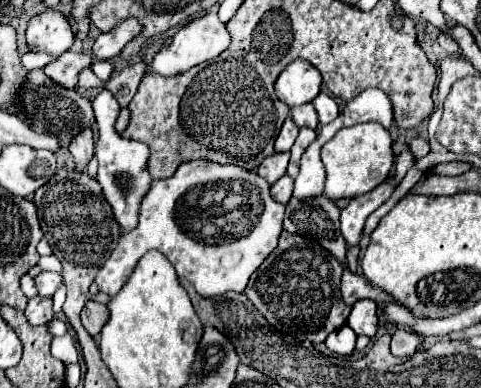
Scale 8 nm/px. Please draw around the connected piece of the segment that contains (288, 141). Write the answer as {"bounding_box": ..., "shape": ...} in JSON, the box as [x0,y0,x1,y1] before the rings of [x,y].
{"bounding_box":[275,117,299,151],"shape":[[[287,117],[279,137],[275,139],[275,151],[289,151],[291,145],[295,143],[295,139],[297,139],[297,131],[299,129],[295,129],[295,123],[291,121],[291,117]]]}

